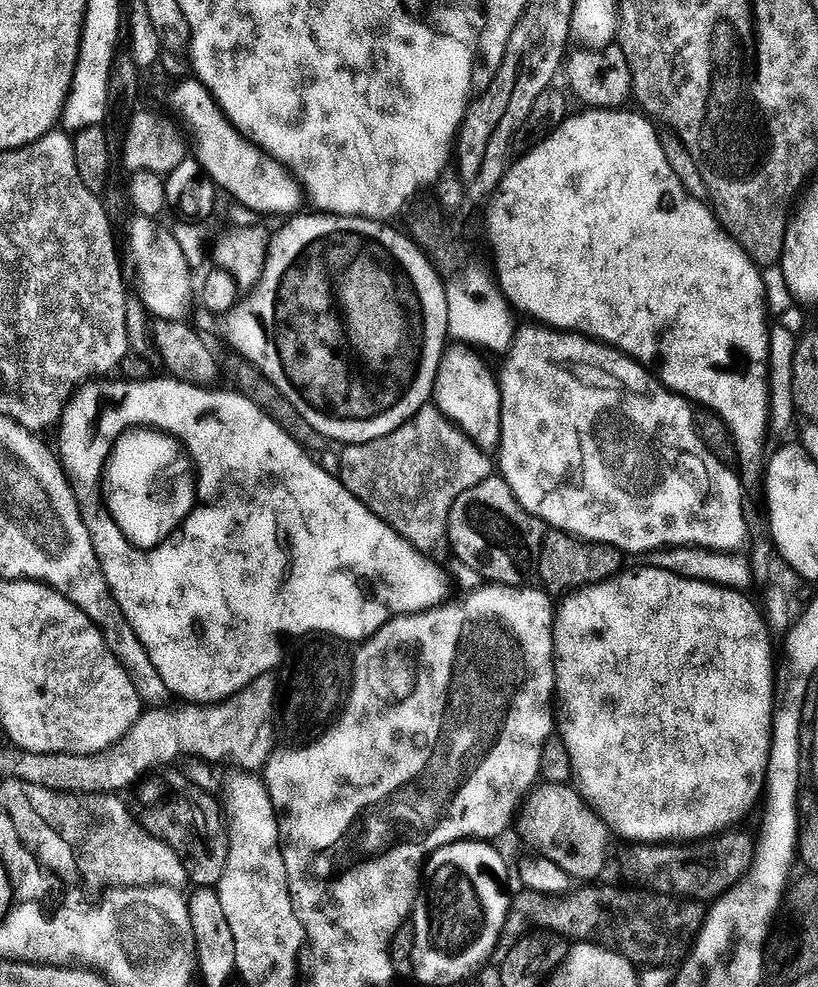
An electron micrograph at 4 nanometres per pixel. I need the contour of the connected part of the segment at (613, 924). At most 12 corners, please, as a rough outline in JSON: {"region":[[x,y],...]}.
{"region":[[636,886],[520,890],[513,921],[637,969],[692,955],[705,901]]}

